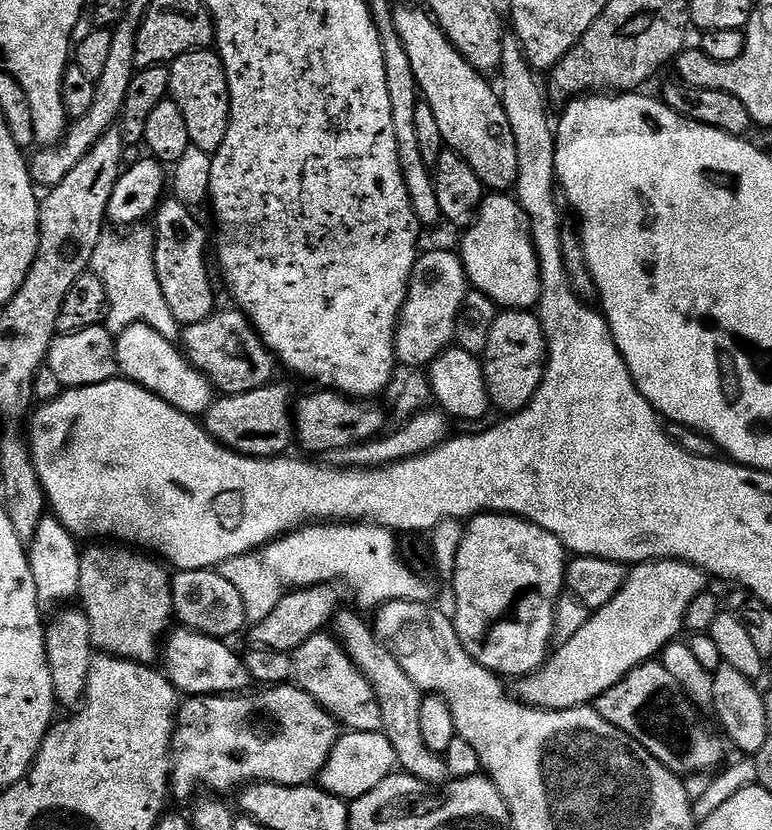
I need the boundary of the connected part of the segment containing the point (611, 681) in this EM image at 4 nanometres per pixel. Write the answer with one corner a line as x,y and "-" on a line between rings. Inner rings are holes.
675,558
645,560
637,563
631,569
622,591
614,598
610,598
606,606
595,609
589,615
586,624
582,626
582,630
574,634
565,644
559,645
537,672
519,681
519,697
535,707
578,708
599,700
603,692
622,682
622,678
626,678
630,670
655,661
664,648
680,636
679,632
685,631
684,619
692,609
697,594
705,591
704,579
706,573
703,568

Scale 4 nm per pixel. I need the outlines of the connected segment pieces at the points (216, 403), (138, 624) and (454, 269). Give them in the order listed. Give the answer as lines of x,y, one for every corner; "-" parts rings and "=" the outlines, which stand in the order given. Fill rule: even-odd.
279,382
255,388
249,392
233,392
212,401
206,413
206,427
222,444
250,456
278,456
289,451
288,443
294,440
294,412
288,408
288,392
=
116,542
97,544
100,544
97,548
85,547
80,561
79,599
90,618
92,641
97,649
107,650
112,654
127,654
129,657
139,658
144,662
155,661
154,658
159,652
161,655
162,641
166,633
173,627
172,576
163,568
165,565
159,559
135,547
121,546
=
444,248
437,252
426,252
417,259
416,271
412,273
408,297
396,328
396,355
399,363
409,364
412,370
423,369
423,364
424,367
431,365
457,339
460,313
464,310
464,300
470,291
468,270
457,253
455,256

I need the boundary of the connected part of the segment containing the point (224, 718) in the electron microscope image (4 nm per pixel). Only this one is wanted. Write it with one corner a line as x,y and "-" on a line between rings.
280,683
275,686
257,687
257,692
253,690
245,690
239,694
223,694
220,696
193,696
185,699
178,708
178,724
174,733
174,767
172,770
172,779
170,781
171,791
180,800
184,800
187,796
195,797
197,795
196,788
208,788
204,790
212,790
216,788
236,788
251,785
253,782
270,782
275,784
290,784
293,786
308,786
319,777
321,770
326,766
326,762
330,758
337,741
342,735
341,725
335,716
324,708
319,701
315,700
311,693
307,692
302,686
295,683

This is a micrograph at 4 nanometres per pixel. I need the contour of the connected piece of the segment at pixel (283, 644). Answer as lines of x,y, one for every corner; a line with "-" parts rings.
335,583
327,584
313,584
306,588
298,588
295,590
288,590
283,593
284,596
280,602
269,612
268,616
264,616
256,625
253,623
252,640
257,649
273,650
275,652
283,652
285,654
295,653
296,649
300,648
310,638
314,638
314,634
325,631
329,626
328,623
333,623
334,617
341,611
340,592

